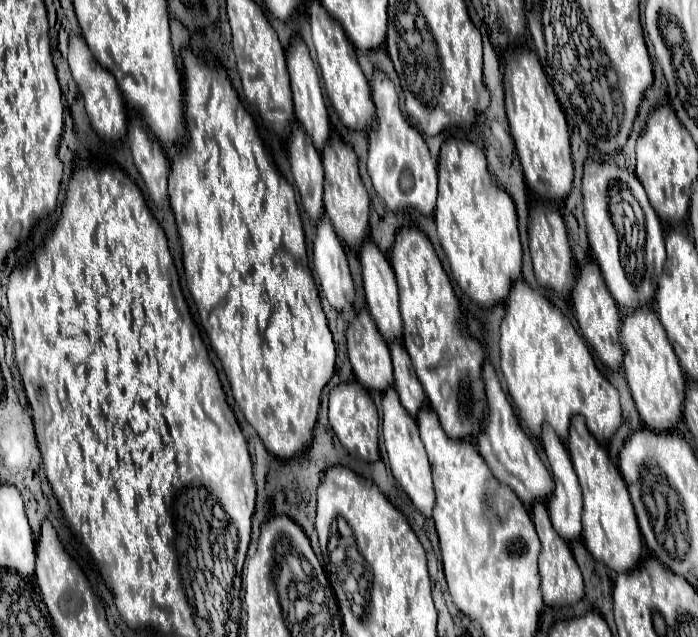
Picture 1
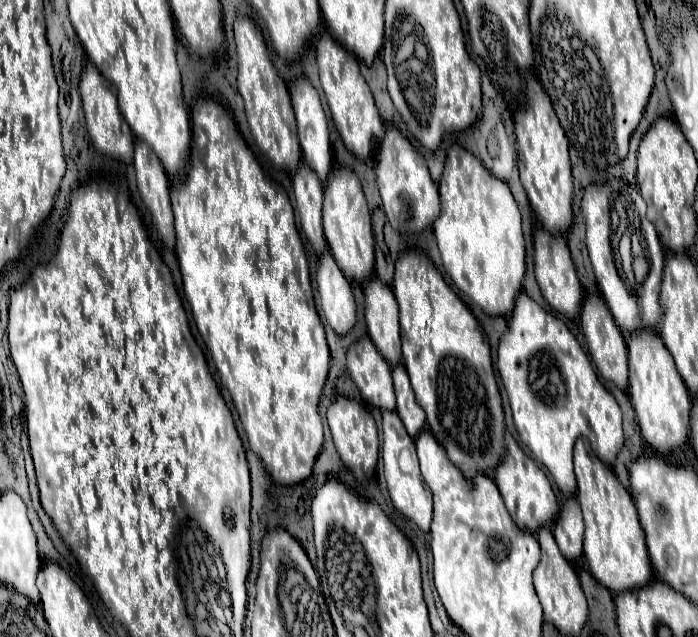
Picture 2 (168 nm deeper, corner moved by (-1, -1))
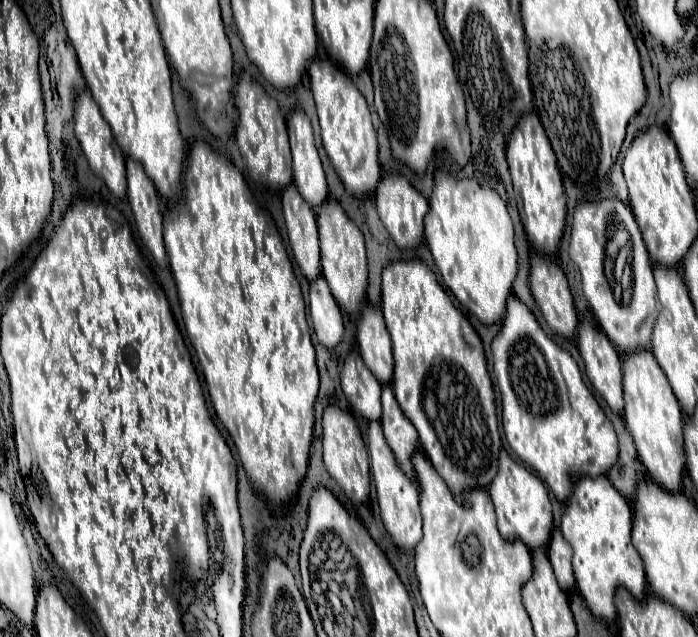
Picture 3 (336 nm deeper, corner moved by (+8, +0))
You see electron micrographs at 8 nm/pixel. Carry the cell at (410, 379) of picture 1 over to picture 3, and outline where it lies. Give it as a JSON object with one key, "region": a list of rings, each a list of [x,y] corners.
{"region":[[[391,384],[383,386],[381,400],[383,400],[381,424],[383,424],[387,444],[391,446],[397,462],[407,472],[407,476],[411,476],[415,480],[415,472],[411,466],[411,456],[419,446],[415,426],[411,426],[411,422],[407,422],[407,418],[403,418],[403,412],[399,410],[399,404],[395,402],[395,394],[393,394]]]}

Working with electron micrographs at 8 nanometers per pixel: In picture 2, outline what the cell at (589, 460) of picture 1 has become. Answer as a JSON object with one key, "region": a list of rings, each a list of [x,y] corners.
{"region":[[[576,439],[574,443],[574,473],[578,481],[578,491],[576,491],[576,501],[580,503],[582,517],[584,517],[584,561],[588,565],[588,571],[592,577],[602,583],[608,591],[620,593],[626,589],[640,589],[652,581],[652,565],[648,559],[646,551],[646,541],[644,541],[644,531],[638,521],[638,513],[634,507],[632,495],[622,487],[622,483],[616,479],[610,467],[604,467],[596,455],[592,455],[592,449],[588,447],[586,439]]]}

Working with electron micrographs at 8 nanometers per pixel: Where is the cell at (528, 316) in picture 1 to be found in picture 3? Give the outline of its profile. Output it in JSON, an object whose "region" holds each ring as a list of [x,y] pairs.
{"region":[[[515,296],[507,300],[503,328],[491,342],[491,350],[493,350],[493,372],[497,378],[497,386],[501,390],[501,408],[503,408],[501,422],[507,442],[511,450],[539,474],[539,478],[549,486],[555,498],[559,502],[565,502],[571,496],[571,484],[577,474],[579,476],[607,474],[617,460],[617,436],[611,420],[605,416],[595,396],[589,392],[573,356],[561,346],[557,346],[545,334],[533,312]]]}

